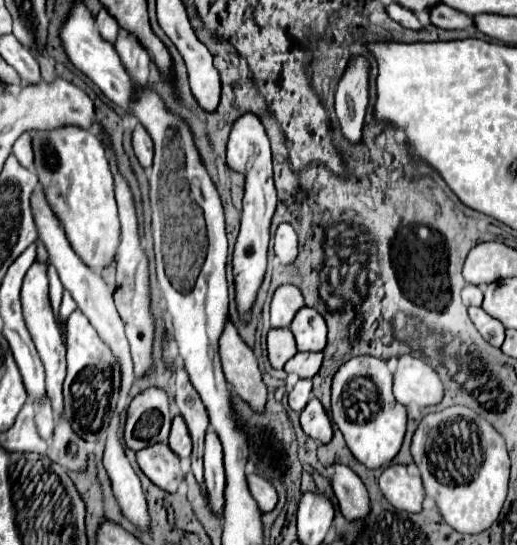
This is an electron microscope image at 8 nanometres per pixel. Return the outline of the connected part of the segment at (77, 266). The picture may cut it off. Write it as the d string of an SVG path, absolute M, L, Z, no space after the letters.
M37 187L31 195L31 211L33 211L33 219L37 225L37 233L39 233L39 241L45 245L47 253L49 253L49 261L55 265L63 287L73 295L77 307L87 315L87 319L91 321L91 325L99 331L101 339L111 347L111 351L115 353L115 357L119 357L119 365L121 365L121 375L123 375L123 389L121 395L127 397L131 383L133 383L133 363L131 363L131 355L129 355L129 343L125 337L125 327L121 317L117 315L117 309L113 305L113 291L109 289L109 285L103 281L103 277L97 271L91 271L71 249L67 235L61 227L61 221L57 219L57 215L53 213L53 209L49 207L49 201L45 199L45 193L41 187Z

